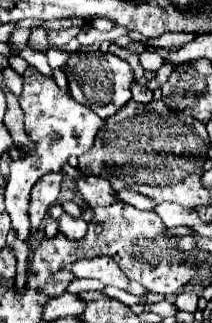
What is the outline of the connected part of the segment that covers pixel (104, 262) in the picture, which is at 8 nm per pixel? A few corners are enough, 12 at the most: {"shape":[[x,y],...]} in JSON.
{"shape":[[109,256],[77,260],[77,278],[101,280],[137,296],[147,292],[131,282]]}

